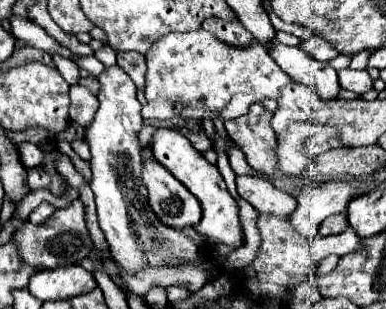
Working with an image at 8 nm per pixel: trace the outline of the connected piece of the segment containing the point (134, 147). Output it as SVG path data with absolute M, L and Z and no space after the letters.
M109 67L101 77L101 93L99 93L99 109L95 113L93 123L87 127L85 139L91 145L91 189L95 193L99 227L105 233L111 259L123 271L143 271L143 267L165 267L175 261L205 261L205 253L201 247L195 247L187 235L171 229L153 215L151 207L147 207L147 187L143 187L141 179L141 143L137 133L143 127L143 119L139 115L141 103L137 101L137 87L131 77L115 67Z

